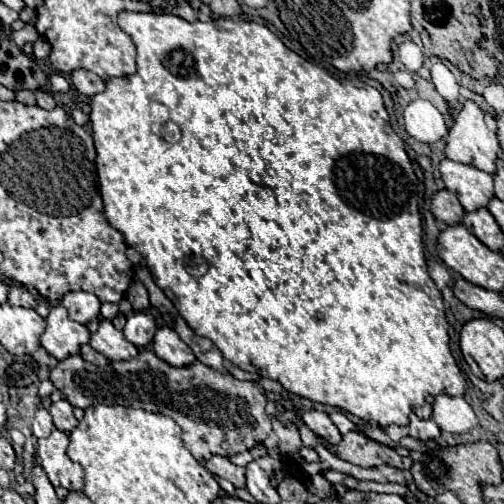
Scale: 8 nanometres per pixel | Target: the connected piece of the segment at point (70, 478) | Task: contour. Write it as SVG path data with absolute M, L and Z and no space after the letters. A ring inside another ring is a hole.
M55 429L49 437L37 441L37 459L47 473L53 487L65 487L67 491L83 489L83 467L67 457L69 435Z

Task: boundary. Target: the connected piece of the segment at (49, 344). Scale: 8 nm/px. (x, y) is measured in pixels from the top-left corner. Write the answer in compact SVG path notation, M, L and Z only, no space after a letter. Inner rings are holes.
M57 305L47 317L47 329L41 337L41 345L47 349L49 355L61 361L65 357L79 355L81 345L89 343L89 337L91 333L87 325L71 321L65 307Z

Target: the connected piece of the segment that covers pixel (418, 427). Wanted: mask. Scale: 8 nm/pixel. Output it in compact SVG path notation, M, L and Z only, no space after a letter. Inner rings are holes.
M411 415L411 423L409 423L409 435L415 435L423 441L427 439L437 439L439 437L439 427L433 423L433 419L419 419L415 415Z

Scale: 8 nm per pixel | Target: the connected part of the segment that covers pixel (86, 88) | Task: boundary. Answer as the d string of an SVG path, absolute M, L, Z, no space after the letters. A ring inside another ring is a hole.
M85 69L73 71L71 73L71 83L79 93L89 95L89 97L93 97L93 95L97 95L105 89L105 81L99 75L95 75L91 71L85 71Z

